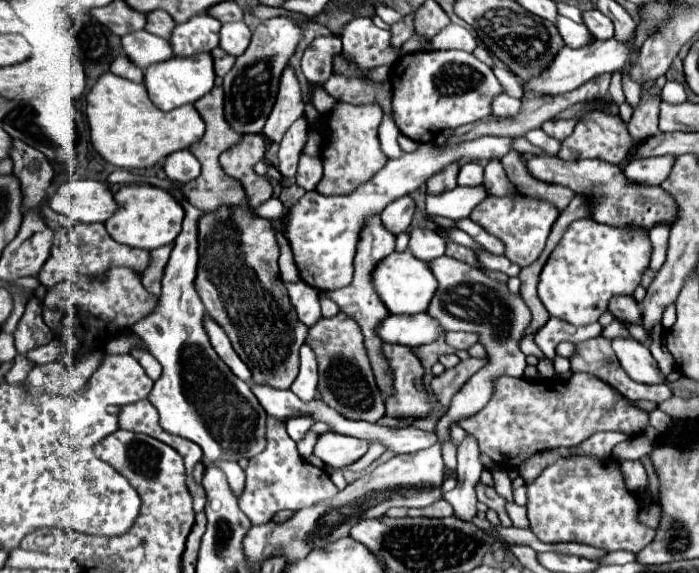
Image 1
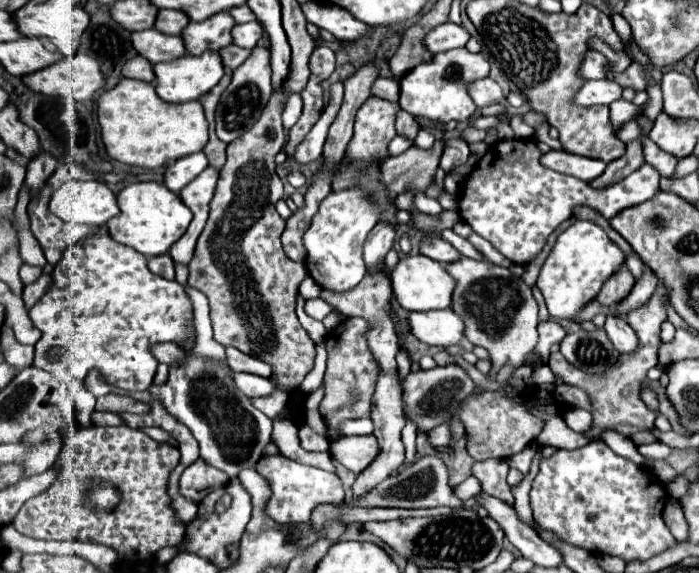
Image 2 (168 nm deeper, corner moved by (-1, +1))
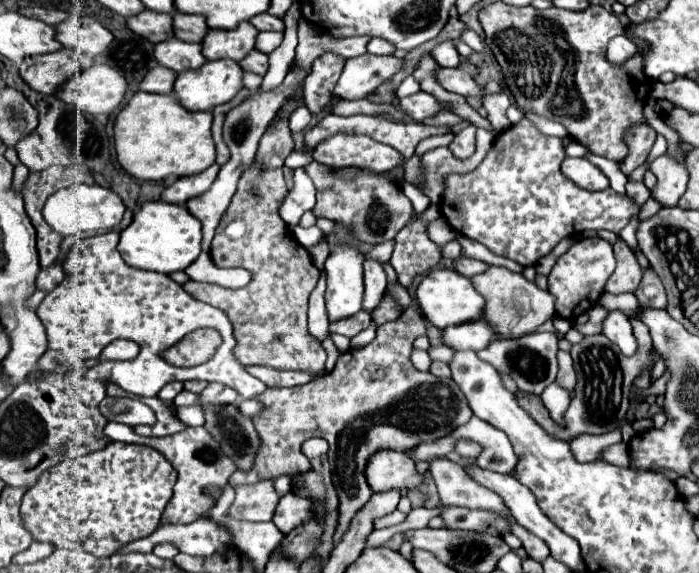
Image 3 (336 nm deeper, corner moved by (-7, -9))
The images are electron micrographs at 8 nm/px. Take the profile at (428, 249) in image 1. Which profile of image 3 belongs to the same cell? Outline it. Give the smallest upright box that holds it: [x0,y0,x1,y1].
[454,256,488,278]

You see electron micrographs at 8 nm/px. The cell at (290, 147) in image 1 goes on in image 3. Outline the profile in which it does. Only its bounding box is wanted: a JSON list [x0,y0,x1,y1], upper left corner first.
[304,54,344,114]

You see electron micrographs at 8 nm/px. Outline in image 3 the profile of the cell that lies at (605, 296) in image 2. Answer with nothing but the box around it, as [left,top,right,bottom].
[604,240,642,294]

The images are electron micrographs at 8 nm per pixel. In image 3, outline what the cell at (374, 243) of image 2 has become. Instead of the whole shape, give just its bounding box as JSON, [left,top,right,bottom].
[364,258,386,312]

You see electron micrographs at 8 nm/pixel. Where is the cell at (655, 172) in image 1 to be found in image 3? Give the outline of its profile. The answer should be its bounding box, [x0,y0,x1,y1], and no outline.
[440,118,640,266]

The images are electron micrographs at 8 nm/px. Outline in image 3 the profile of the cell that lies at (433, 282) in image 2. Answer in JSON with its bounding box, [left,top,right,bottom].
[414,268,484,328]

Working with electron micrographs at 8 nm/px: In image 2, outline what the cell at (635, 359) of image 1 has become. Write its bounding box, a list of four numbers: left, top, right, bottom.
[604,314,638,354]

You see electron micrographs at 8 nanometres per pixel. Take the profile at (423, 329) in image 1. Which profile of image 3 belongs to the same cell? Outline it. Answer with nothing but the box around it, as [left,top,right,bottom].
[442,320,494,350]

